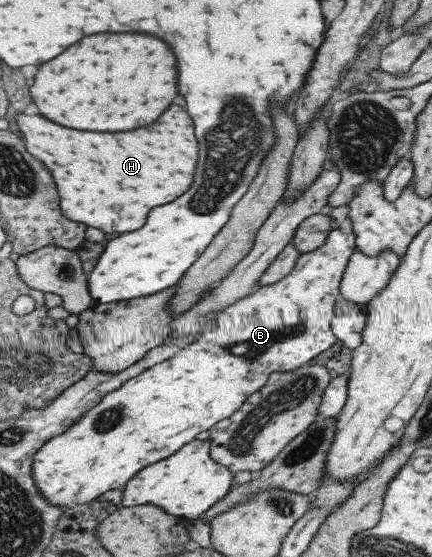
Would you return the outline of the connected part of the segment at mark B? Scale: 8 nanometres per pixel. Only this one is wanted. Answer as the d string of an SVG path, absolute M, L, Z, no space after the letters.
M333 230L325 246L297 258L297 266L285 278L260 287L233 306L219 312L214 326L182 348L173 358L153 366L128 381L119 391L107 394L103 401L85 414L68 432L51 439L35 454L34 477L50 504L74 507L95 501L99 496L127 484L145 466L173 456L200 432L209 431L217 422L231 418L246 401L259 393L273 373L295 371L310 364L337 344L333 320L342 280L351 257L358 250L358 235Z

